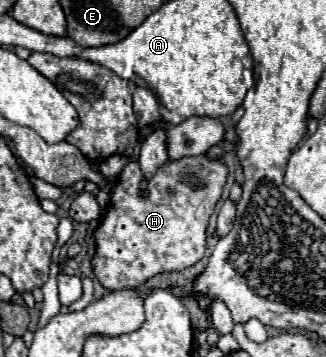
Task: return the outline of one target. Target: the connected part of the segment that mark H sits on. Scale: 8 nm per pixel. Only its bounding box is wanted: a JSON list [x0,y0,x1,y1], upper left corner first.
[92,156,228,290]

